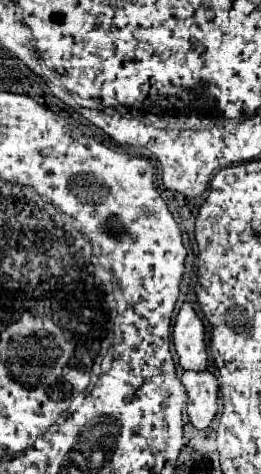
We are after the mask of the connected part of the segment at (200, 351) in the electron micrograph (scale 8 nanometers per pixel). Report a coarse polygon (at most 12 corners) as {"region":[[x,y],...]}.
{"region":[[191,302],[173,326],[183,370],[207,368],[205,328]]}

